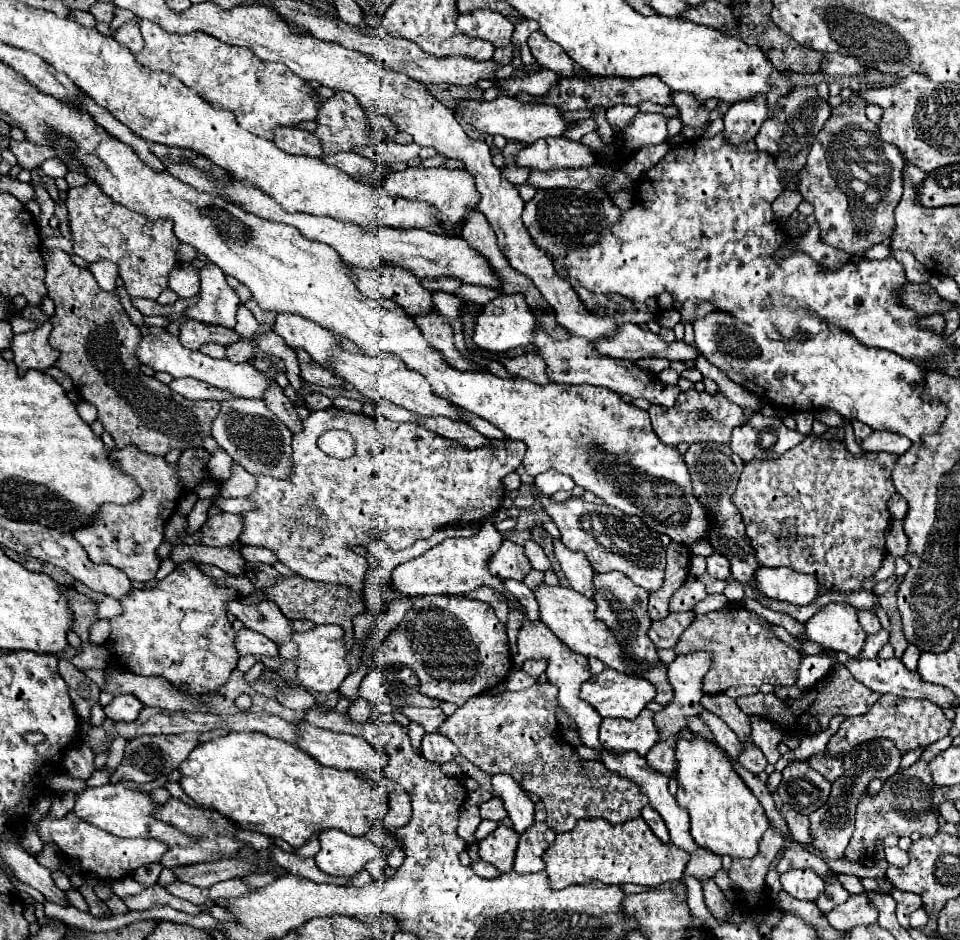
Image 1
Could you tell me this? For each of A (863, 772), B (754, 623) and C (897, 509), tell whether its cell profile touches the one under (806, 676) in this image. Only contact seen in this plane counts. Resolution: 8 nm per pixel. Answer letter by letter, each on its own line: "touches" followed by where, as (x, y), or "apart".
A: apart
B: touches (797, 670)
C: apart

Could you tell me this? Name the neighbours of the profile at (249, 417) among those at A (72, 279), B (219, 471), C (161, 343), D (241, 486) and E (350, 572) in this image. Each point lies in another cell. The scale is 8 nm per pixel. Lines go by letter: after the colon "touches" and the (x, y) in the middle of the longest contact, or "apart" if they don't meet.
A: touches (214, 418)
B: touches (227, 454)
C: touches (248, 398)
D: touches (244, 468)
E: touches (290, 466)

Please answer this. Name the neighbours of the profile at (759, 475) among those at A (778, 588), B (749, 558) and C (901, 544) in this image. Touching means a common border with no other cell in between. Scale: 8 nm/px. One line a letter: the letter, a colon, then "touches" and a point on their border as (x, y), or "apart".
A: touches (798, 571)
B: touches (742, 520)
C: touches (885, 535)

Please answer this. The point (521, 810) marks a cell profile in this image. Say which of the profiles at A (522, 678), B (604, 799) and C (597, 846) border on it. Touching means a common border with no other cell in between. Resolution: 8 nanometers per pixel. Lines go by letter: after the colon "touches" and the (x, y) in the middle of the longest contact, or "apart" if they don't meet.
A: apart
B: touches (513, 778)
C: apart

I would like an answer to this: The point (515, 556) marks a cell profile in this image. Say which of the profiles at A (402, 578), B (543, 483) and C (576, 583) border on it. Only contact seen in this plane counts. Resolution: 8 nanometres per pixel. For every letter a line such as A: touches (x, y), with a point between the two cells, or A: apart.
A: touches (489, 559)
B: apart
C: apart

